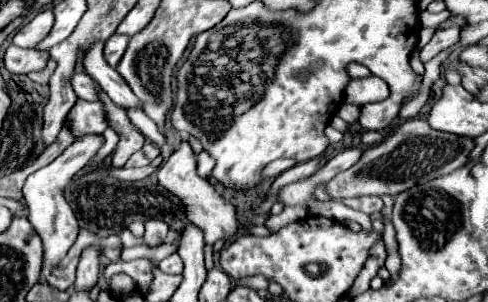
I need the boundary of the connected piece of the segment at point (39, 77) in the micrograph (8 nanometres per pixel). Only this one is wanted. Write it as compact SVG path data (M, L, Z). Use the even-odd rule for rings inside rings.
M49 59L49 61L47 61L47 65L45 65L41 71L29 73L29 79L31 79L31 81L35 81L35 83L41 83L41 85L47 85L47 83L49 83L49 77L51 77L51 75L53 75L53 71L55 71L55 67L57 67L57 63L55 63L53 59Z

